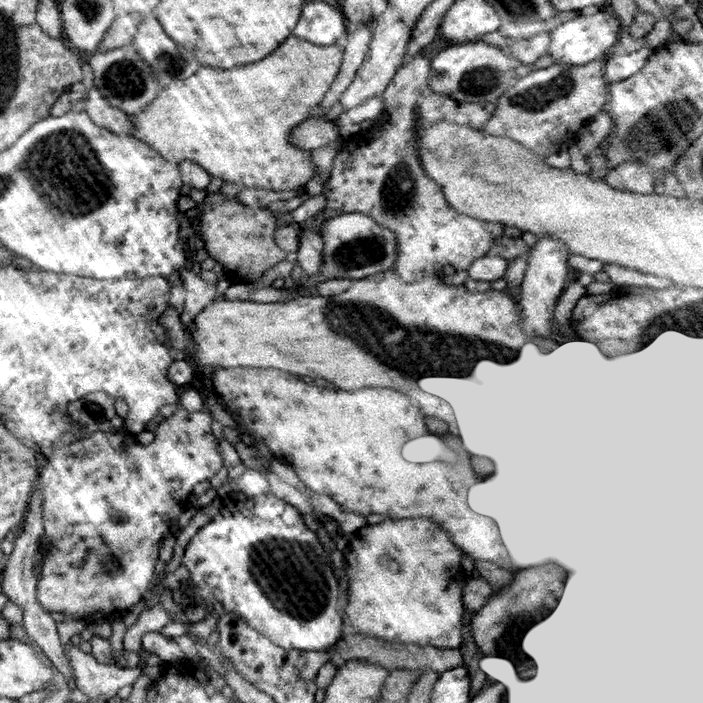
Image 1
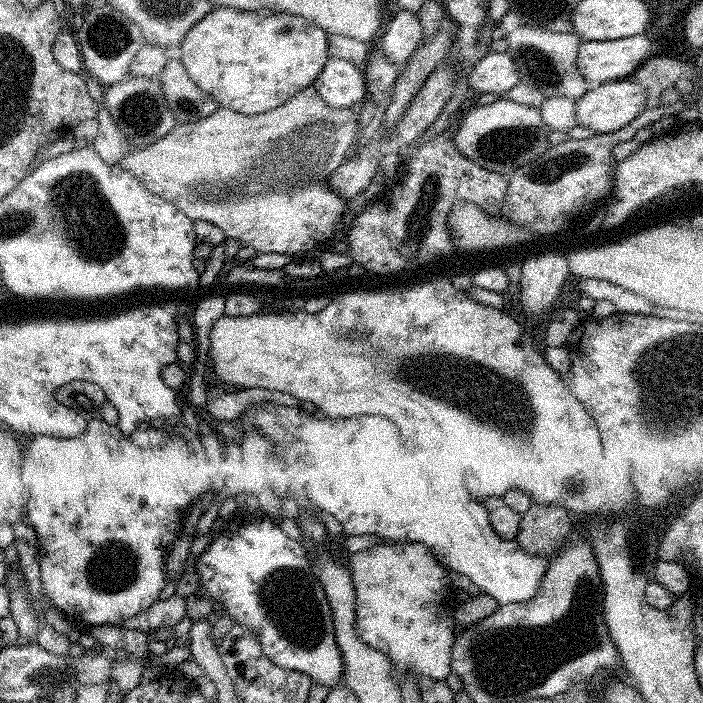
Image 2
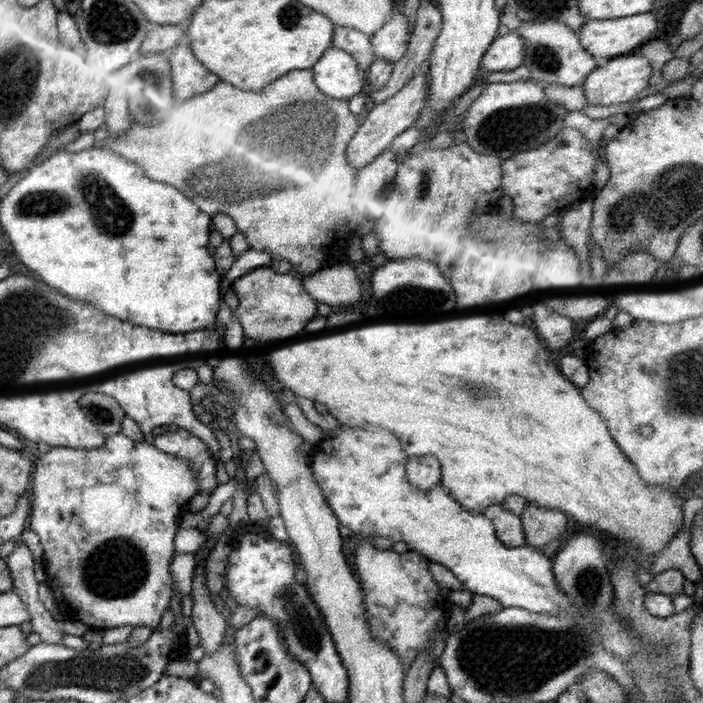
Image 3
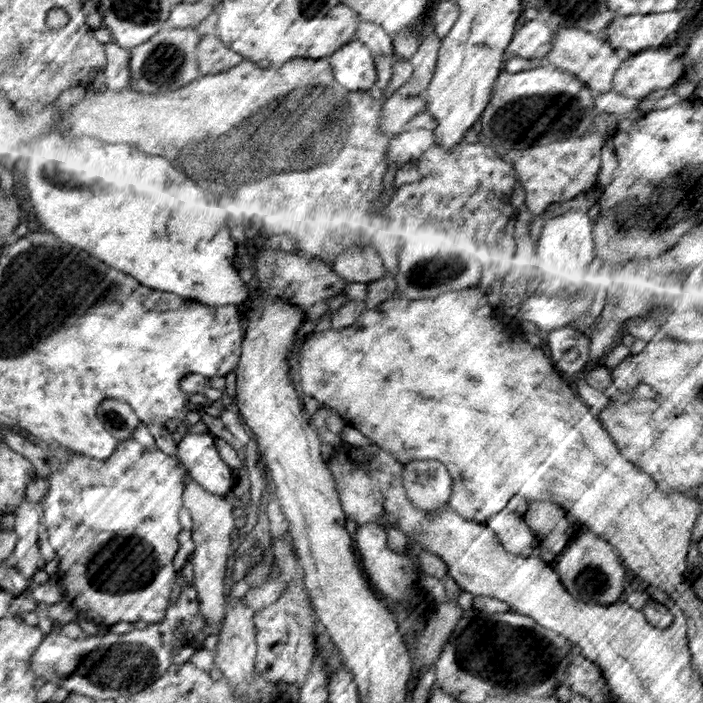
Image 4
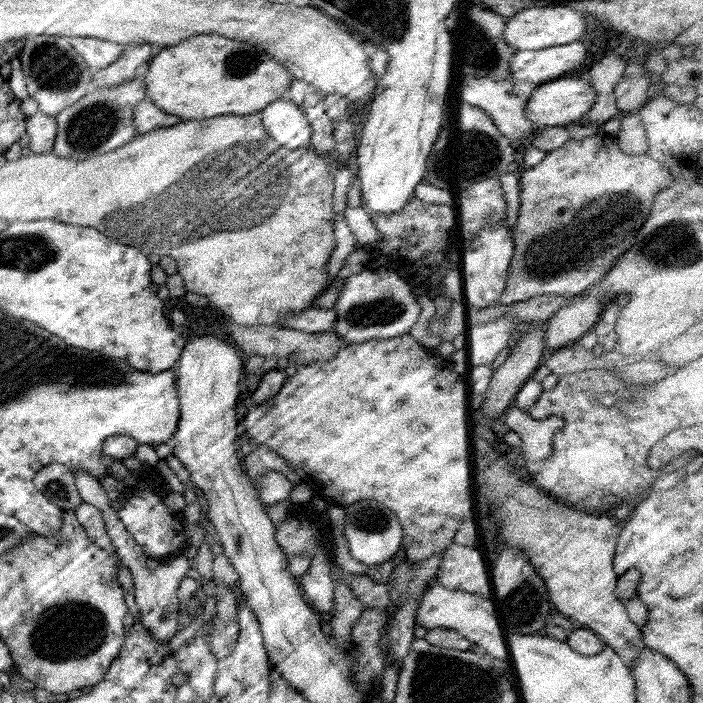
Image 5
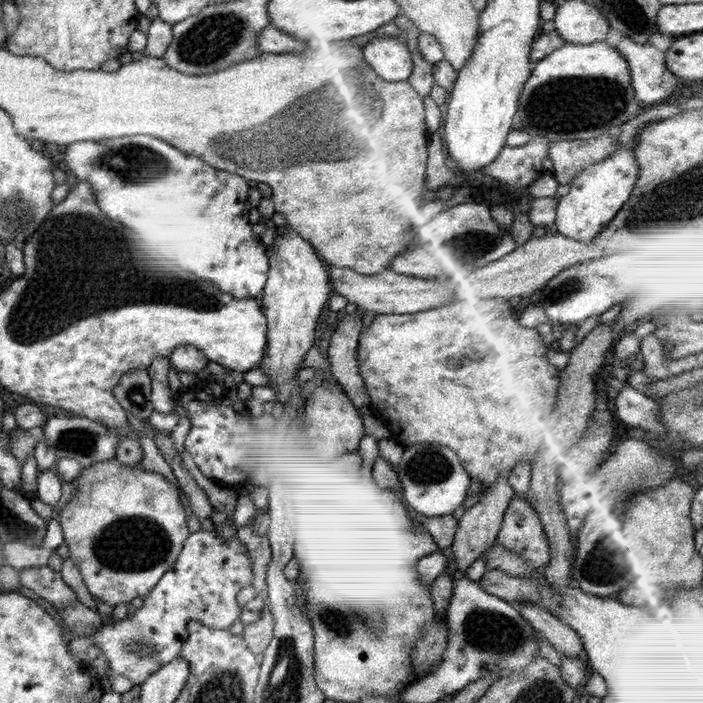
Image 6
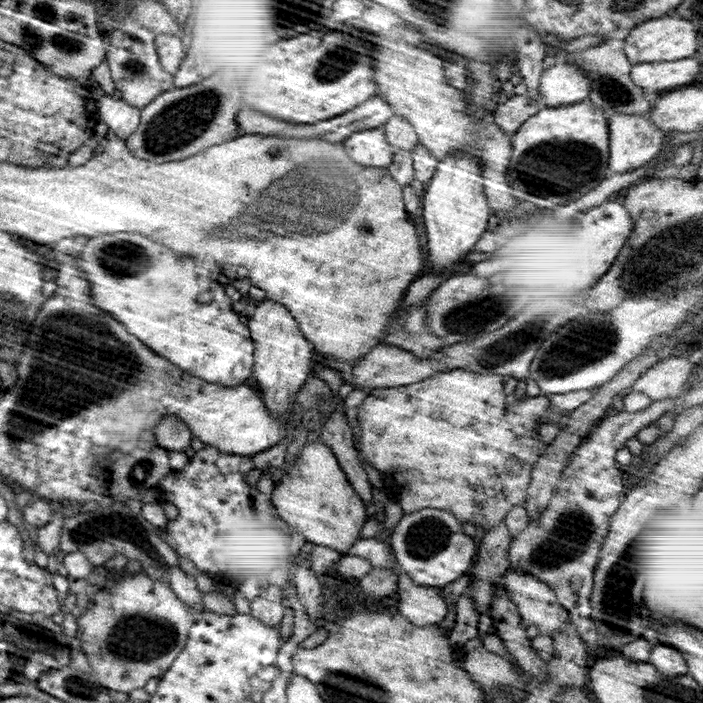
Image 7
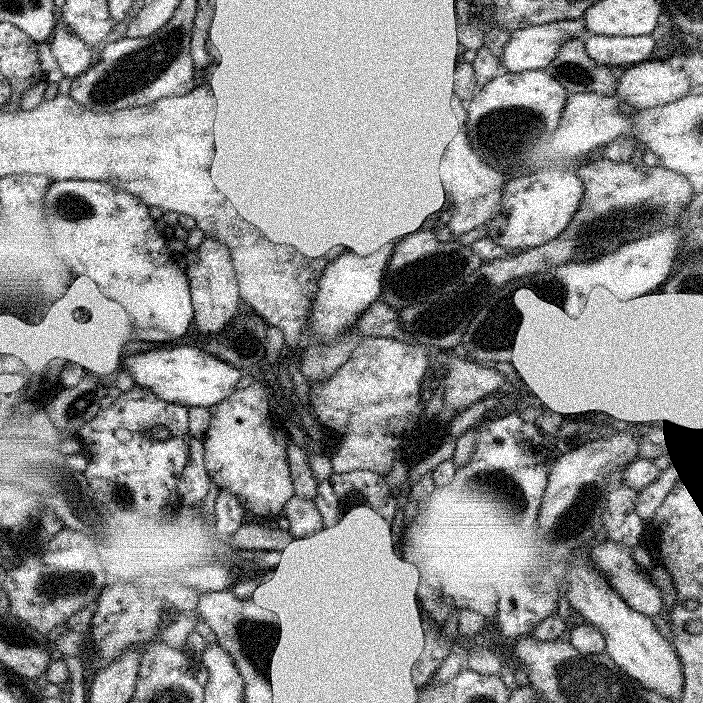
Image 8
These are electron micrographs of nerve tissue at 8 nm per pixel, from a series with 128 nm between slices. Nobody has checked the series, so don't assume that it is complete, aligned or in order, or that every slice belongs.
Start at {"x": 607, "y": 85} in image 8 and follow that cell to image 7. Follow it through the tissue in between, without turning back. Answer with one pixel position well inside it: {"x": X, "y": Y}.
{"x": 601, "y": 64}

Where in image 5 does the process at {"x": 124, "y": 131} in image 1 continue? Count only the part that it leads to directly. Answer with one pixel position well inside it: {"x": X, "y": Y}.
{"x": 41, "y": 128}

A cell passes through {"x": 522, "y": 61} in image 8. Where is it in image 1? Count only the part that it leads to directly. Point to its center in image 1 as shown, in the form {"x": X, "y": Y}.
{"x": 468, "y": 18}

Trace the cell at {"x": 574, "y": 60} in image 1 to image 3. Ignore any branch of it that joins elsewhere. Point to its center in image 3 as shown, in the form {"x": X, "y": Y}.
{"x": 625, "y": 78}

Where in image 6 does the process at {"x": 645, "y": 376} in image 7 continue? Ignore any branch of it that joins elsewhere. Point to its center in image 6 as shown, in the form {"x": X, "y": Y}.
{"x": 690, "y": 337}

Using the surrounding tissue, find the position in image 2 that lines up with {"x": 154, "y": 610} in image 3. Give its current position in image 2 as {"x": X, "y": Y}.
{"x": 154, "y": 606}

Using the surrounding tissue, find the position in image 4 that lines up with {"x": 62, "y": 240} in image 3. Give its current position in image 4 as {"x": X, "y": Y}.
{"x": 76, "y": 210}

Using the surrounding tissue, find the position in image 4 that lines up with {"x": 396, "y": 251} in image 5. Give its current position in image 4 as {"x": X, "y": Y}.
{"x": 454, "y": 206}

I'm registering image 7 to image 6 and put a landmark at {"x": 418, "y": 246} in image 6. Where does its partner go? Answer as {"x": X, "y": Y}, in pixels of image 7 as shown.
{"x": 397, "y": 318}

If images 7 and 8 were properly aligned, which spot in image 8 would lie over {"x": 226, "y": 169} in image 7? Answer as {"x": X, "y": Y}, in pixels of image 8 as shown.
{"x": 174, "y": 121}

